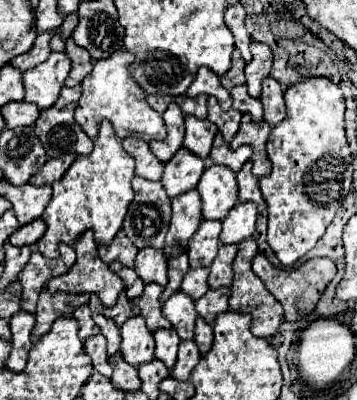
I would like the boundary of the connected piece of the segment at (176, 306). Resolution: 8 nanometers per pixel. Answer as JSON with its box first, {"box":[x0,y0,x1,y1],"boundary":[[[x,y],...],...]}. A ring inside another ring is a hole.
{"box":[162,292,198,340],"boundary":[[[182,292],[172,294],[172,298],[168,298],[166,304],[162,306],[162,314],[172,322],[172,326],[176,328],[182,340],[194,338],[194,320],[198,314],[196,314],[196,308],[190,296]]]}

